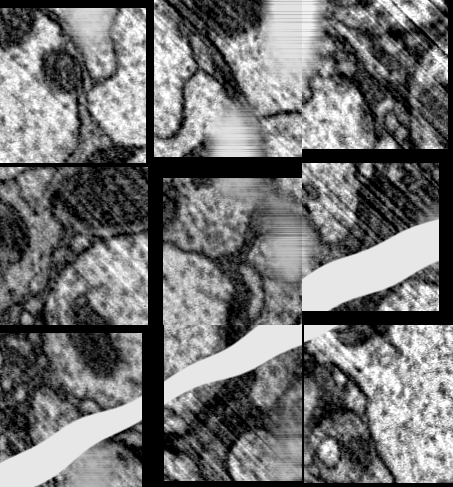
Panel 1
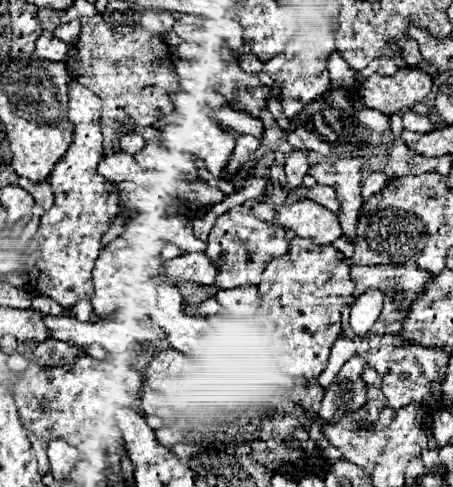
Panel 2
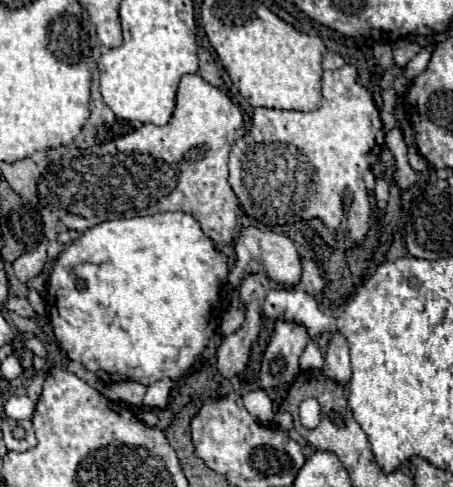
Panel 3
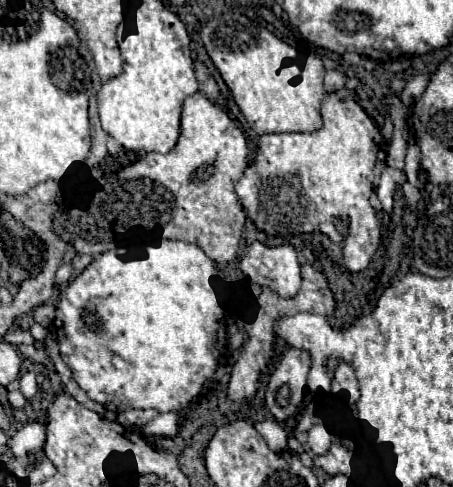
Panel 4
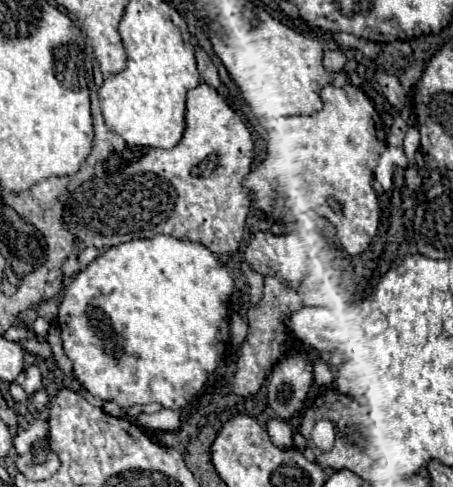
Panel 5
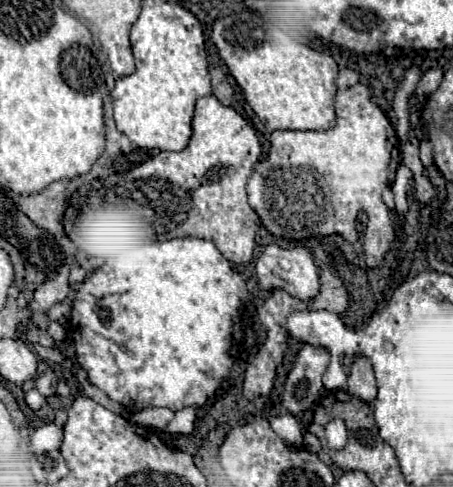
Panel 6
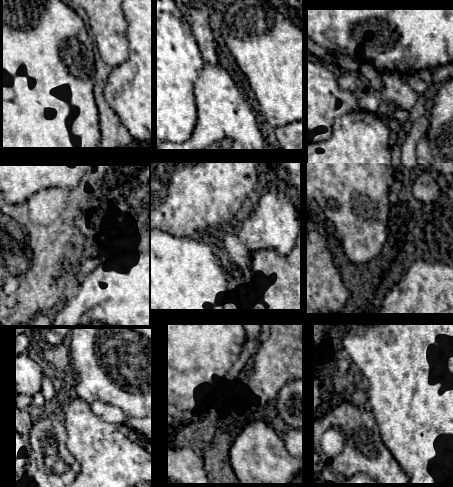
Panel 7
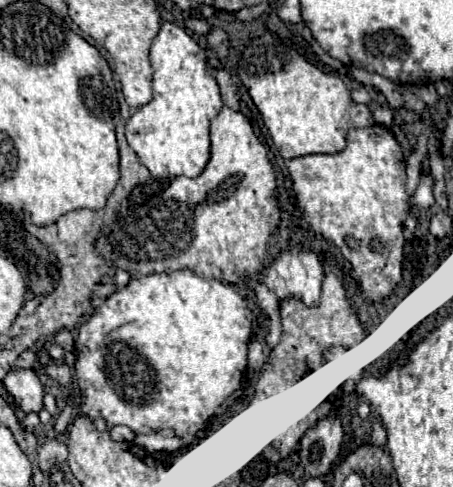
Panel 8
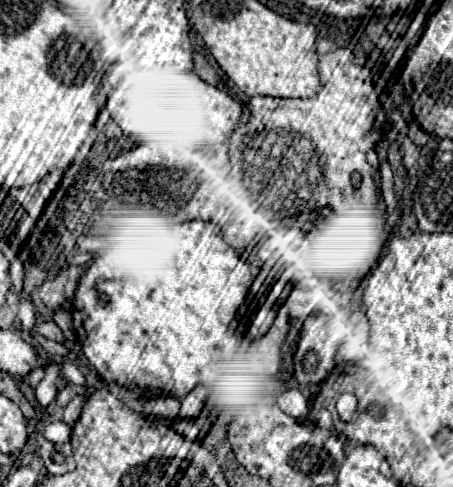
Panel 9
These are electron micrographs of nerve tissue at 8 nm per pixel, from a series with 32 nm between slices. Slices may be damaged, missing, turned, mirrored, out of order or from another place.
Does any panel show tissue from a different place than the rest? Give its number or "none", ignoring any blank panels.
2

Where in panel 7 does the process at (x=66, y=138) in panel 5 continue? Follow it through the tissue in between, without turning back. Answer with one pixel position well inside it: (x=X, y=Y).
(x=23, y=96)

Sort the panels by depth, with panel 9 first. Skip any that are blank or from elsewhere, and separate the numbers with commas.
9, 3, 6, 4, 5, 1, 8, 7

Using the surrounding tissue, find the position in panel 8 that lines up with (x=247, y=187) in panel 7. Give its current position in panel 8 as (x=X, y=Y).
(x=271, y=226)

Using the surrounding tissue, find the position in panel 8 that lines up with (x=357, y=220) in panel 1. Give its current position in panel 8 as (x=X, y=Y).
(x=400, y=275)

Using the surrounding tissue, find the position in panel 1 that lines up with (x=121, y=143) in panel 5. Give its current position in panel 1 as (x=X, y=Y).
(x=106, y=141)

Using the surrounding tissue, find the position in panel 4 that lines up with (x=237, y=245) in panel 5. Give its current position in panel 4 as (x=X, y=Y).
(x=234, y=250)

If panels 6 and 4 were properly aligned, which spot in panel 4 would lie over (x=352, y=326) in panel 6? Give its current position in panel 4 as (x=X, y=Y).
(x=336, y=328)

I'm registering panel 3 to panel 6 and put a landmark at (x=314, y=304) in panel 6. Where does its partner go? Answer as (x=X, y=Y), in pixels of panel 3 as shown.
(x=292, y=284)

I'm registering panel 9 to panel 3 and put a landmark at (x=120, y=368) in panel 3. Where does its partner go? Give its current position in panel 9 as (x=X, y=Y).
(x=154, y=383)

